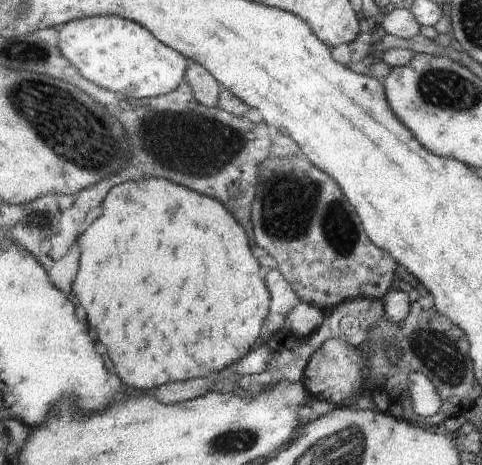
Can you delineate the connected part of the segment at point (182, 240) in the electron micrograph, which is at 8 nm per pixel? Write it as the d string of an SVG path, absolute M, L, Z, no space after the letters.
M147 178L147 180L131 180L121 186L115 186L111 194L105 198L102 208L105 208L103 214L88 226L85 234L76 242L81 246L79 258L81 268L78 270L79 274L73 284L73 290L81 300L81 304L85 306L91 326L99 330L99 340L107 346L109 356L115 362L115 372L121 376L121 380L127 386L149 390L159 388L167 382L177 382L177 380L183 382L189 378L207 376L211 372L217 373L217 370L222 371L233 366L233 362L238 362L237 358L249 352L253 342L261 338L259 332L267 316L269 294L264 280L259 278L260 266L251 256L243 228L237 222L233 222L233 216L223 208L221 202L163 178Z

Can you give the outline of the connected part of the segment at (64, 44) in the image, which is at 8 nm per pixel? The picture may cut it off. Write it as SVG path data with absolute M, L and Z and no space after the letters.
M95 16L63 26L57 48L75 68L79 68L87 80L101 88L141 99L177 91L186 79L187 68L192 62L183 53L159 42L141 24L119 16Z

